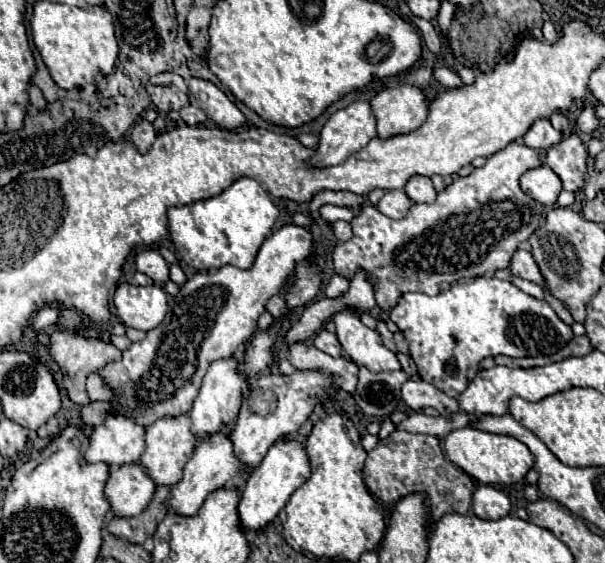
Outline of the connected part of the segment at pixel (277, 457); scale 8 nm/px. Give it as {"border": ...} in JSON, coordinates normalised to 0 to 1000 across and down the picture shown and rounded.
{"border":[[[484,780],[455,787],[455,794],[448,794],[441,801],[431,826],[415,840],[415,847],[405,858],[405,869],[398,872],[398,886],[395,886],[395,901],[392,901],[398,943],[405,943],[405,947],[435,943],[461,915],[461,908],[474,897],[484,872],[494,869],[511,851],[511,844],[514,844],[514,829],[507,822],[504,790],[498,790]]]}

